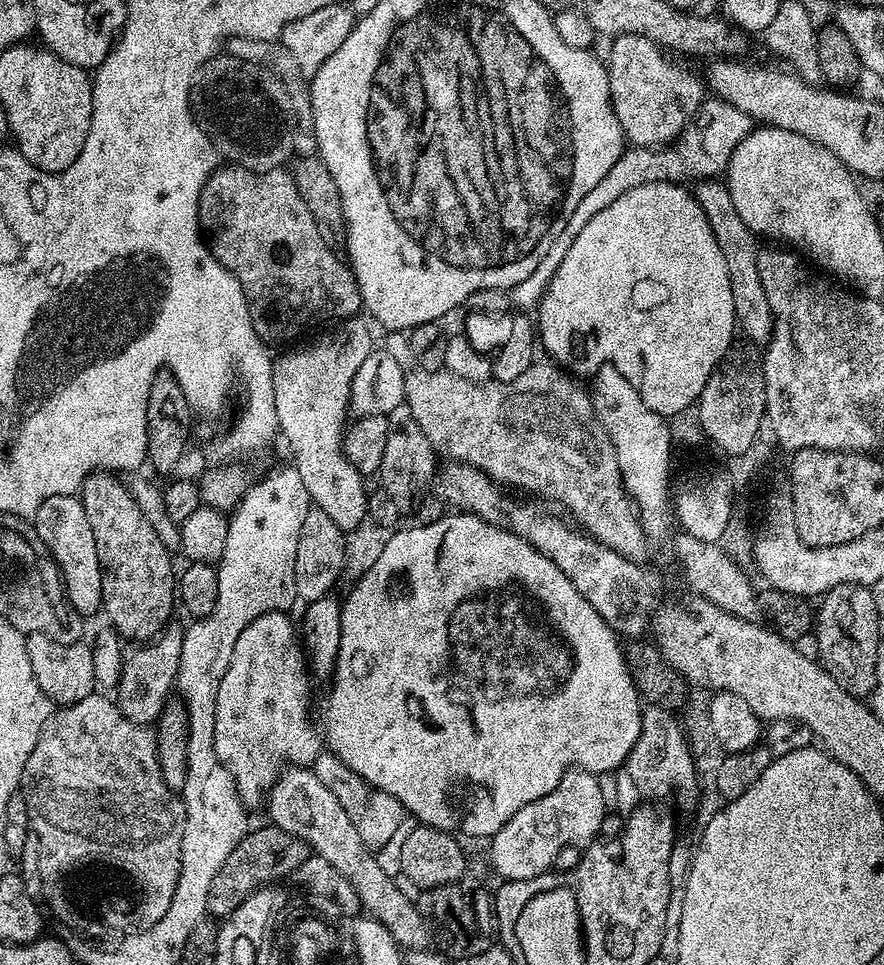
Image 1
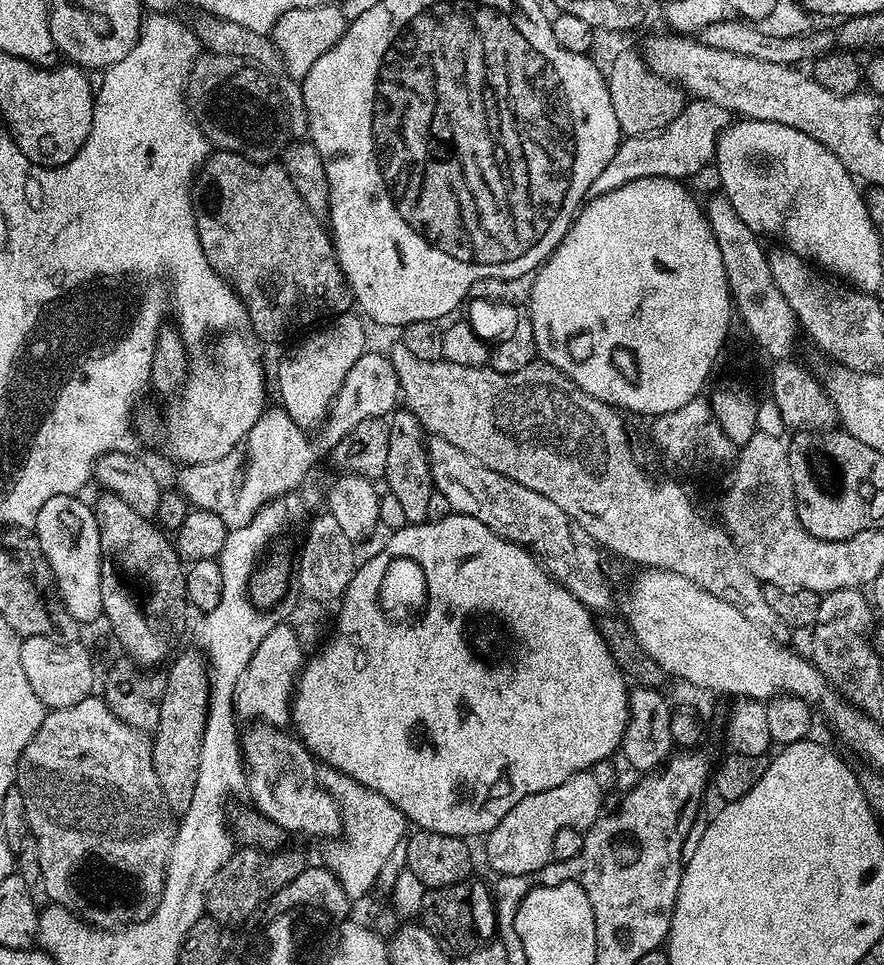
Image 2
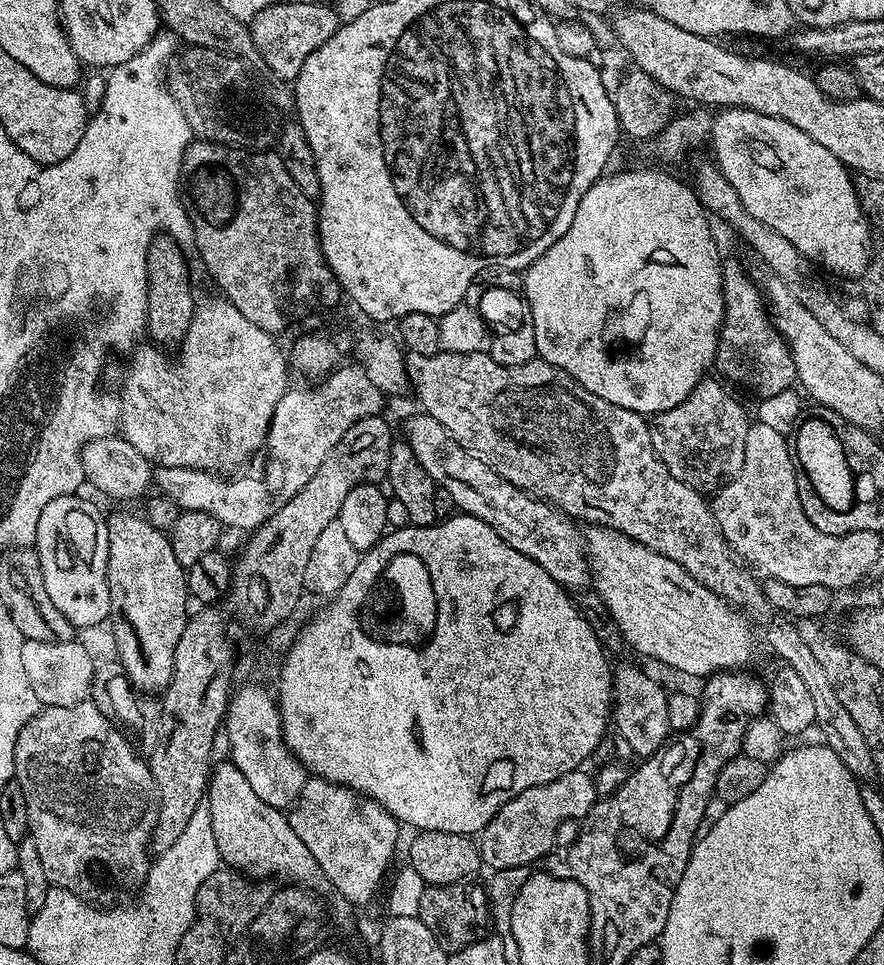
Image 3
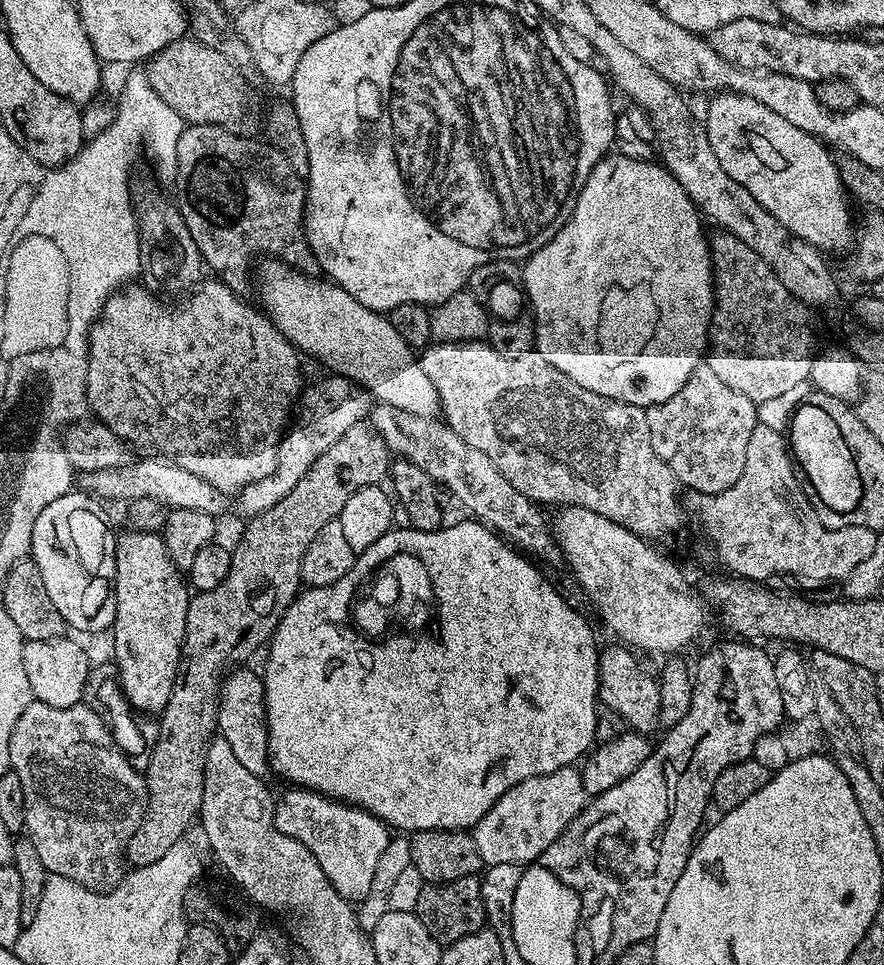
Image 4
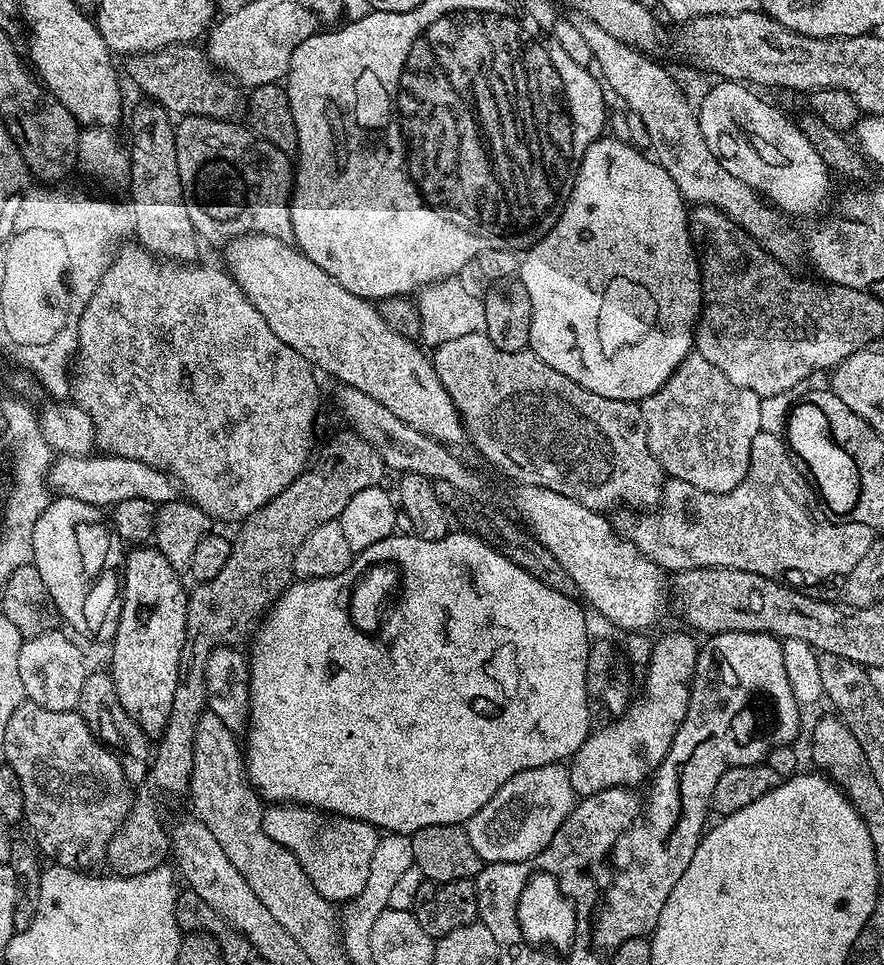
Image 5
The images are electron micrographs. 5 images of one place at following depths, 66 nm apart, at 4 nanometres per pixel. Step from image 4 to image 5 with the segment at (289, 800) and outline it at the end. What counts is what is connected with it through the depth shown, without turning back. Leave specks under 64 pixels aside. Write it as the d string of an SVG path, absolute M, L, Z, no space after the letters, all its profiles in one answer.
M272 802L262 814L262 830L266 830L266 834L278 842L278 846L286 846L286 850L290 850L298 862L302 862L302 870L306 870L322 898L347 902L362 894L366 878L370 878L370 861L380 841L374 825L339 816L336 812L307 808L304 804Z

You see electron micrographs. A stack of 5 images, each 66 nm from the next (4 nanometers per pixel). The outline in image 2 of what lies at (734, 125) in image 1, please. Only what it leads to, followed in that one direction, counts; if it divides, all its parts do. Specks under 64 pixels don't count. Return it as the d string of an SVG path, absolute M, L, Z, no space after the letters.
M689 99L685 103L682 114L674 118L650 136L630 136L621 139L614 150L614 158L606 162L602 174L594 178L588 196L610 194L610 190L618 190L618 186L626 186L626 182L634 182L638 178L670 178L687 181L687 176L696 176L704 167L711 165L716 158L716 143L730 123L730 113L722 106L709 100Z

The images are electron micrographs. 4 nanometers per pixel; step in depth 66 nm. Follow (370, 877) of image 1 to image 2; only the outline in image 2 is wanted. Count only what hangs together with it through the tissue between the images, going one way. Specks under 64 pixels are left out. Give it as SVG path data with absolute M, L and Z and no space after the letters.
M252 722L243 729L239 749L242 753L242 764L248 768L248 796L252 799L251 807L260 812L270 822L274 822L285 833L301 832L304 836L328 836L332 831L339 829L342 817L338 806L330 794L321 787L316 777L318 761L299 739L291 738L285 734L283 727L263 722Z

